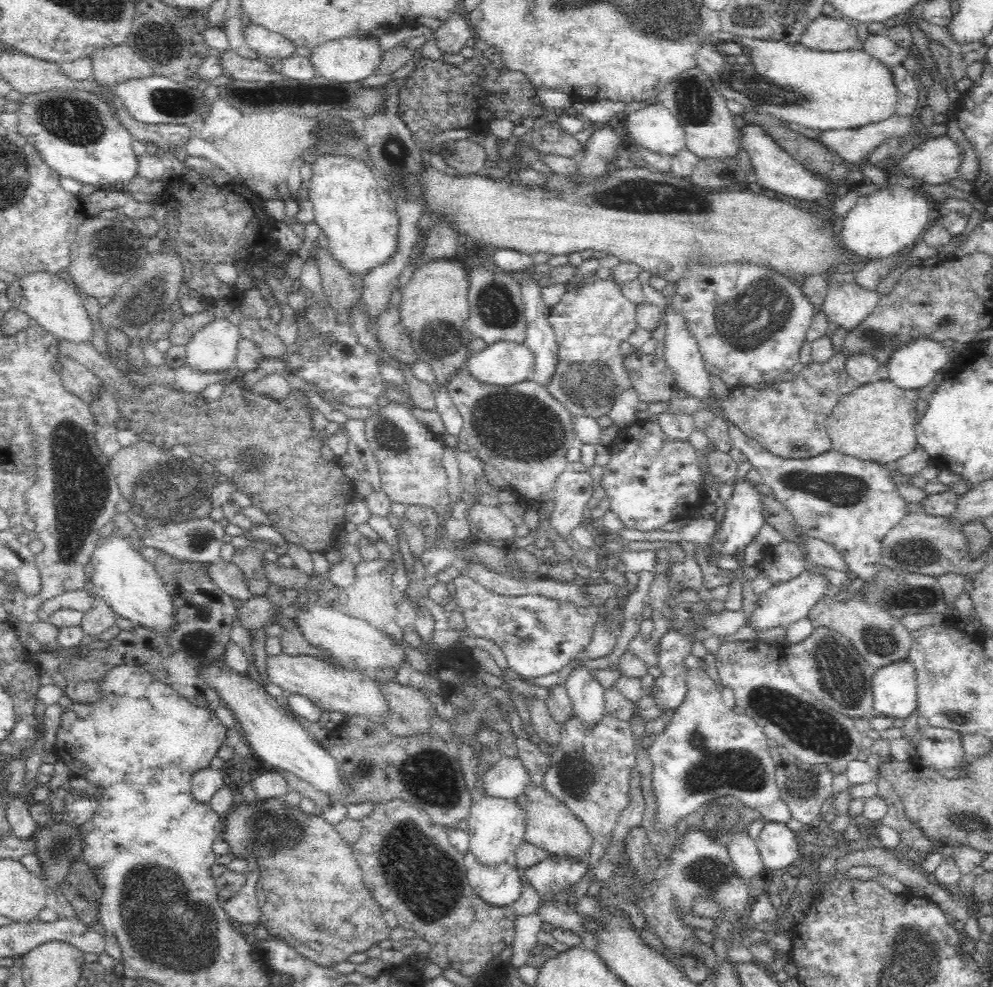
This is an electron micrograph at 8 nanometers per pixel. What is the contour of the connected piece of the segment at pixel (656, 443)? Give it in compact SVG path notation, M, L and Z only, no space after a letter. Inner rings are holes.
M645 420L618 430L608 447L611 458L604 467L604 474L600 483L604 485L608 500L610 500L609 510L618 516L626 528L641 531L660 529L667 522L676 521L676 518L686 516L686 513L695 514L696 508L702 504L700 503L700 496L703 493L704 483L696 449L689 439L672 440L666 438L657 421Z

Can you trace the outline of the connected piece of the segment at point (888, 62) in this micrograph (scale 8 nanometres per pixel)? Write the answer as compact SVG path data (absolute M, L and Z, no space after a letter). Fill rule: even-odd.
M884 31L870 33L862 49L888 67L902 65L908 60L908 49L890 40Z

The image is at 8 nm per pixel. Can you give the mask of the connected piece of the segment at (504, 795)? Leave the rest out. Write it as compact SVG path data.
M502 758L480 781L480 795L500 800L515 800L530 781L519 758Z

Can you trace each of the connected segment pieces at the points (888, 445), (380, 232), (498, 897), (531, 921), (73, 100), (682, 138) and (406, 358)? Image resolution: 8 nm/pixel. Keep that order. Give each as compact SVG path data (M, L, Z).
M876 380L860 385L844 396L827 418L827 431L832 448L858 460L869 460L891 466L917 445L916 410L920 400L917 390L902 390L889 380Z
M325 155L311 166L314 173L308 182L308 202L313 205L313 222L328 240L330 258L338 261L348 274L362 278L387 264L398 251L399 230L397 203L390 193L376 180L372 170L356 159Z
M470 851L463 855L463 861L471 891L487 906L512 907L520 898L522 884L512 861L500 866L482 866Z
M535 912L515 918L515 938L506 954L507 960L515 968L526 964L532 948L536 946L536 936L542 928L542 922Z
M50 89L26 93L19 100L19 106L16 108L16 120L18 120L18 127L14 132L32 145L46 167L52 169L60 178L74 179L82 185L89 184L108 189L122 187L138 175L139 158L133 152L131 133L118 122L107 99L96 91Z
M656 101L627 114L625 131L634 139L634 145L658 155L670 155L686 149L686 133L667 108Z
M386 306L382 316L378 318L377 340L388 350L388 354L401 364L412 366L416 364L418 356L411 347L410 337L399 319L398 307Z

